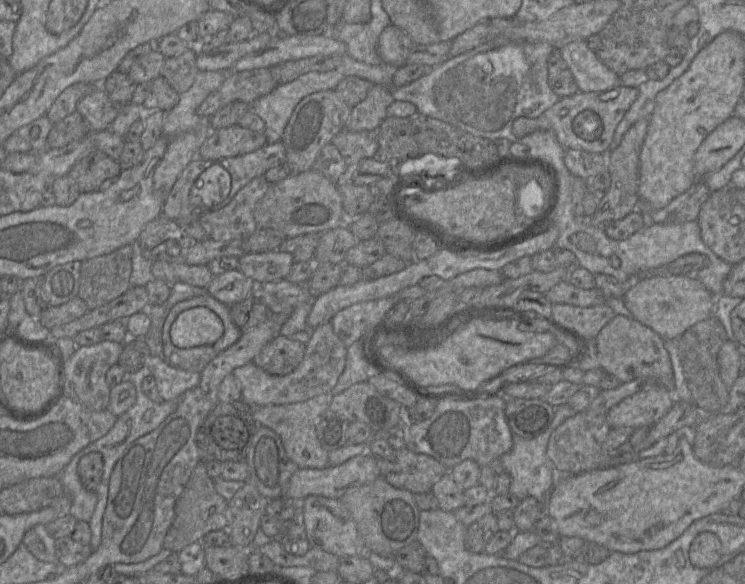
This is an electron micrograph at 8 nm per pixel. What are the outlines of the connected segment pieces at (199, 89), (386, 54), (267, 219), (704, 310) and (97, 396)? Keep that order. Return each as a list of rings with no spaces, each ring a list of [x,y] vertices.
[[[229,70],[199,71],[191,87],[179,94],[177,104],[165,112],[162,135],[168,139],[168,146],[154,172],[155,189],[168,195],[183,169],[198,157],[200,146],[212,133],[212,127],[206,123],[206,118],[209,117],[199,116],[197,109],[210,93],[219,89],[229,72]]]
[[[390,25],[379,36],[377,53],[383,65],[398,69],[406,64],[407,57],[414,46],[407,33]]]
[[[313,169],[293,173],[285,179],[270,183],[268,190],[255,206],[254,218],[258,228],[279,231],[286,238],[322,234],[346,223],[342,196],[336,183]]]
[[[663,276],[646,278],[627,287],[623,300],[635,320],[664,340],[679,338],[693,325],[714,316],[716,296],[697,279]]]
[[[101,341],[91,346],[77,346],[75,352],[65,359],[65,385],[63,397],[69,397],[91,411],[102,411],[110,400],[110,386],[106,382],[106,373],[111,366],[118,363],[123,344]]]

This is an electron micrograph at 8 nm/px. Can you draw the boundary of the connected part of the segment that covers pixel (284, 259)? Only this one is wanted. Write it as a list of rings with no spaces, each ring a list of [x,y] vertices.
[[[281,249],[250,252],[239,258],[239,269],[256,285],[262,285],[286,278],[294,262],[293,256]]]

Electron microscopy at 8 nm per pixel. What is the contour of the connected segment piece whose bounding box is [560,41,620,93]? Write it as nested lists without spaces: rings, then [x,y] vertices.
[[[586,41],[569,43],[560,52],[580,92],[606,92],[620,86],[620,76],[600,61]]]

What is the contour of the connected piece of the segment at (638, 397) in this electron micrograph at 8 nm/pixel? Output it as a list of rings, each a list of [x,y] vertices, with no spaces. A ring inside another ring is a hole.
[[[656,384],[612,406],[606,418],[611,428],[651,427],[668,413],[674,401],[668,389]]]

